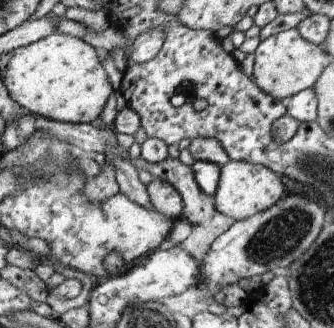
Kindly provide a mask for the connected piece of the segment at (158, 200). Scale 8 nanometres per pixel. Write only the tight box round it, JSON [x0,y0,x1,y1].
[147,177,183,220]

